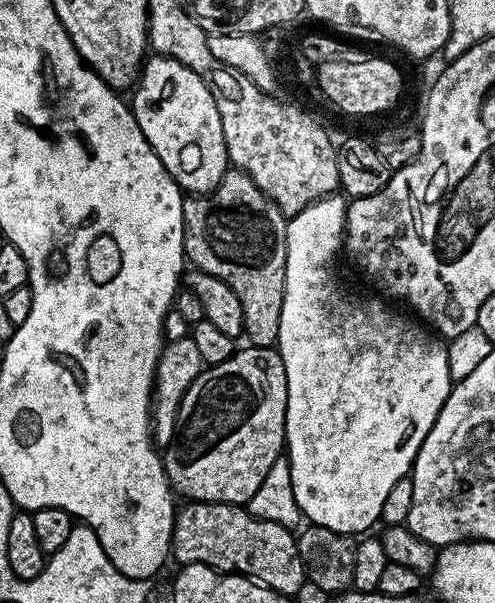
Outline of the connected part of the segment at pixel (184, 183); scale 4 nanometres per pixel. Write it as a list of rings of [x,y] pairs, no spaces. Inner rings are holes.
[[[152,55],[145,60],[140,76],[130,93],[130,108],[134,123],[140,133],[146,135],[148,147],[162,159],[164,172],[171,175],[181,190],[188,195],[209,193],[218,183],[222,183],[225,173],[230,168],[226,139],[222,135],[222,119],[218,115],[218,107],[214,103],[214,95],[210,87],[190,67],[178,63],[169,57]]]

